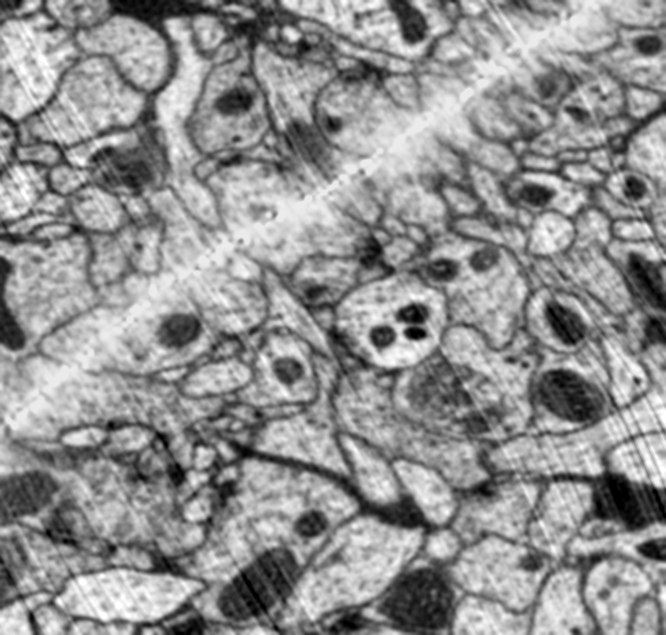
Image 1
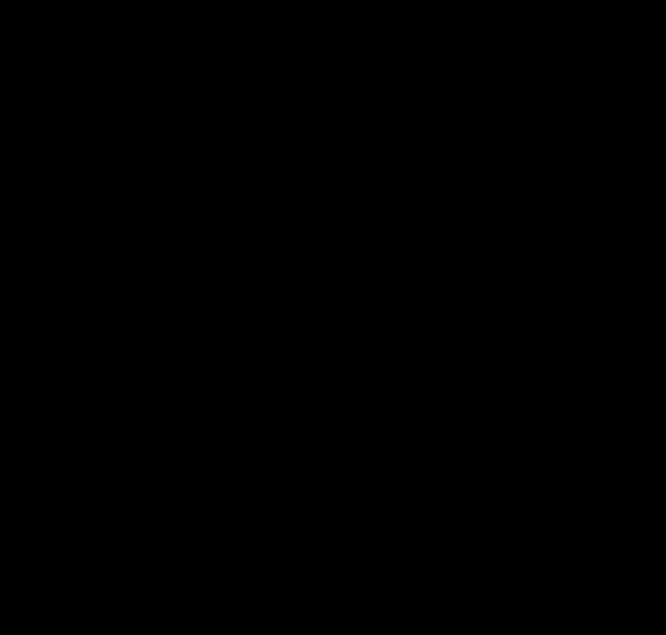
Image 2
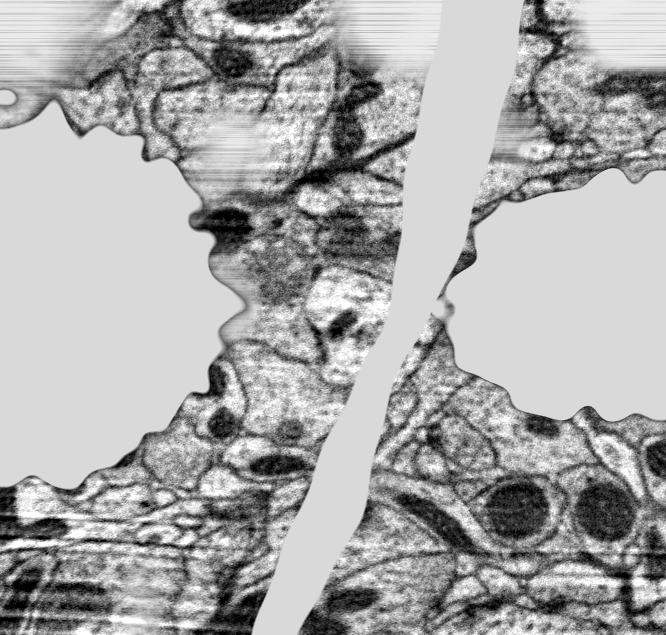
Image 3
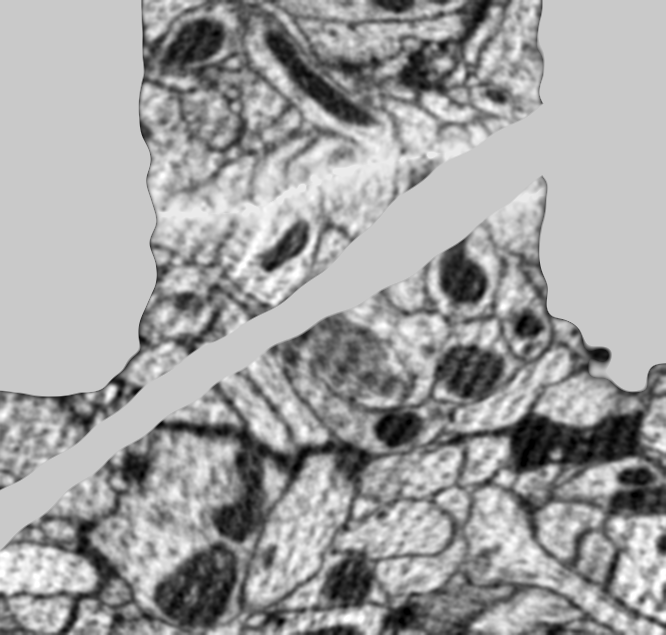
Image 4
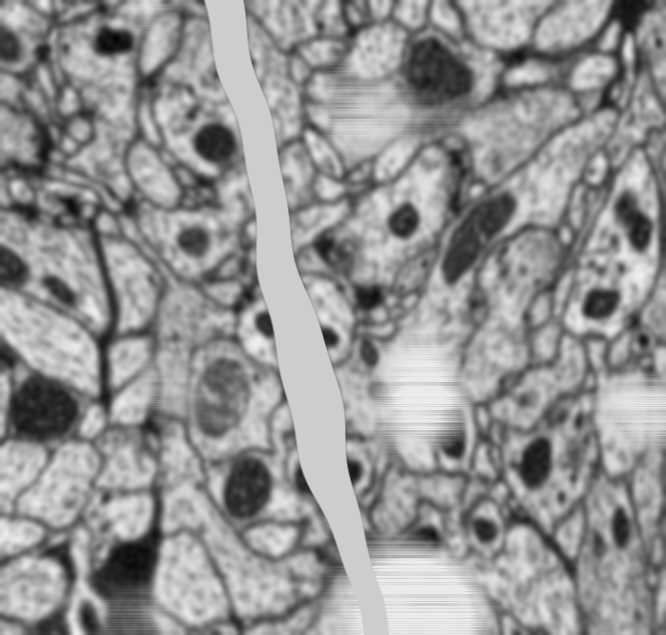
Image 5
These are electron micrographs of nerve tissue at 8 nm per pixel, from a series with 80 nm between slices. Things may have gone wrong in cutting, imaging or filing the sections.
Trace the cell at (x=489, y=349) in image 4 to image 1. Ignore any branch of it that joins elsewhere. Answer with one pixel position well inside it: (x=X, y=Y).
(x=571, y=387)

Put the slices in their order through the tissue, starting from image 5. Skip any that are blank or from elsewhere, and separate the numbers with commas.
5, 1, 4, 3

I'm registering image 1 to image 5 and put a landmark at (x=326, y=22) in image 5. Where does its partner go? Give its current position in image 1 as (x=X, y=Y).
(x=67, y=256)

